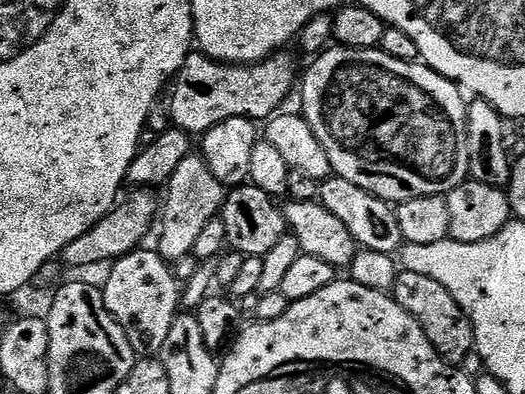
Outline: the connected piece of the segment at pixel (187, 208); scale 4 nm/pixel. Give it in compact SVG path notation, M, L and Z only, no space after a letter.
M192 152L184 160L180 160L180 168L172 172L164 193L166 203L164 200L160 206L162 235L158 238L156 250L167 262L175 264L182 257L194 253L201 230L208 225L208 220L219 217L224 201L224 187L220 180L216 180L201 153Z

